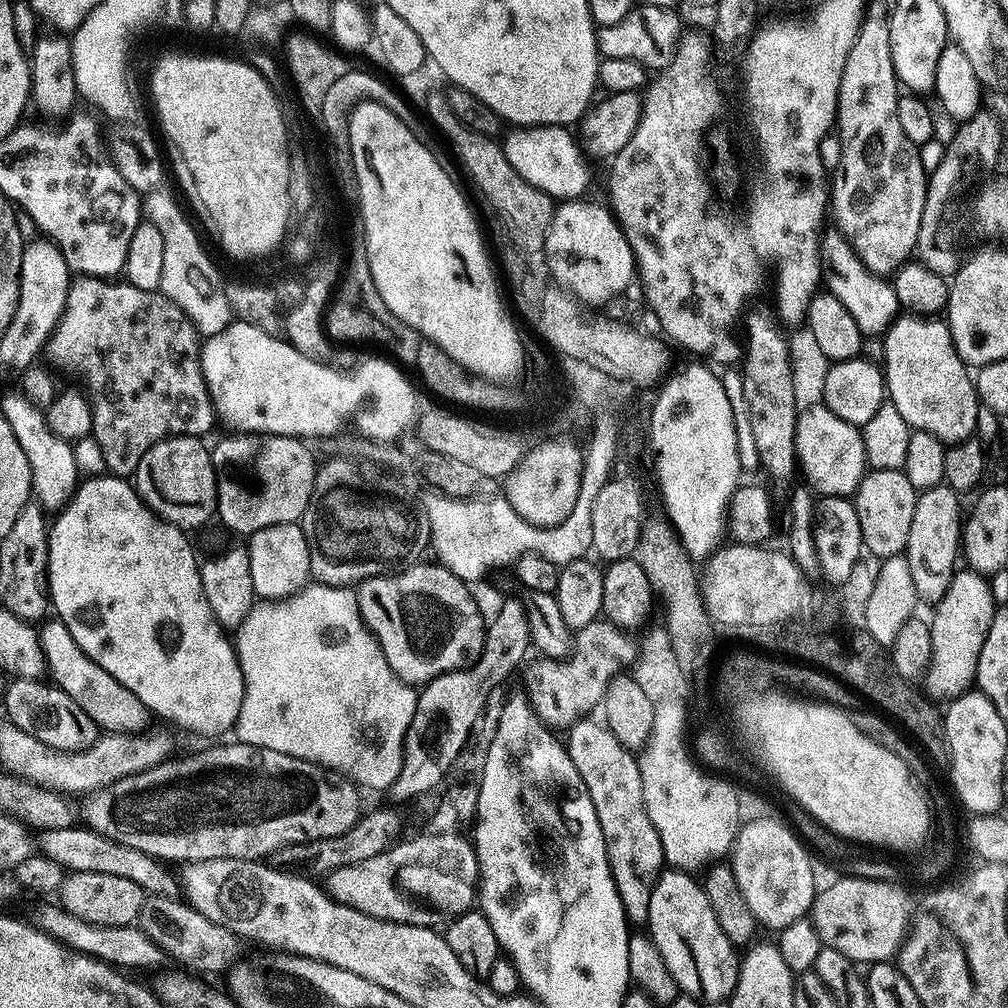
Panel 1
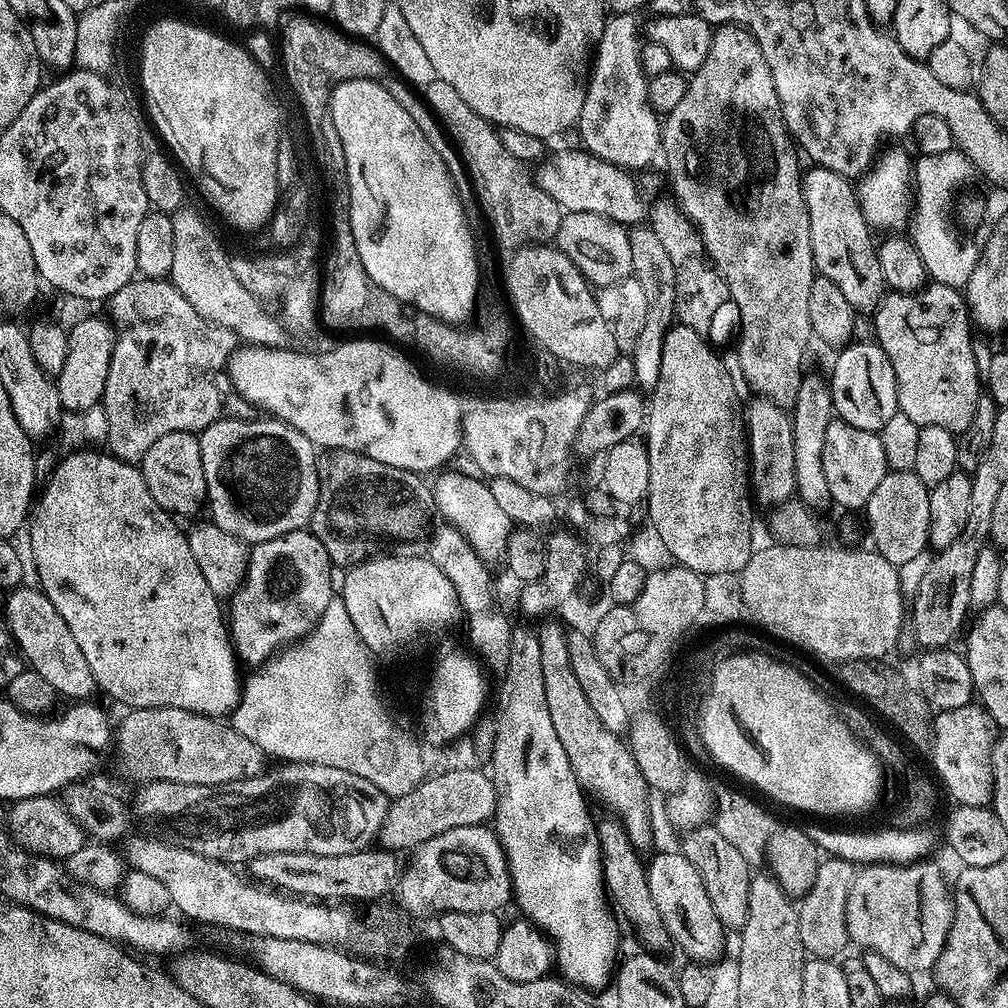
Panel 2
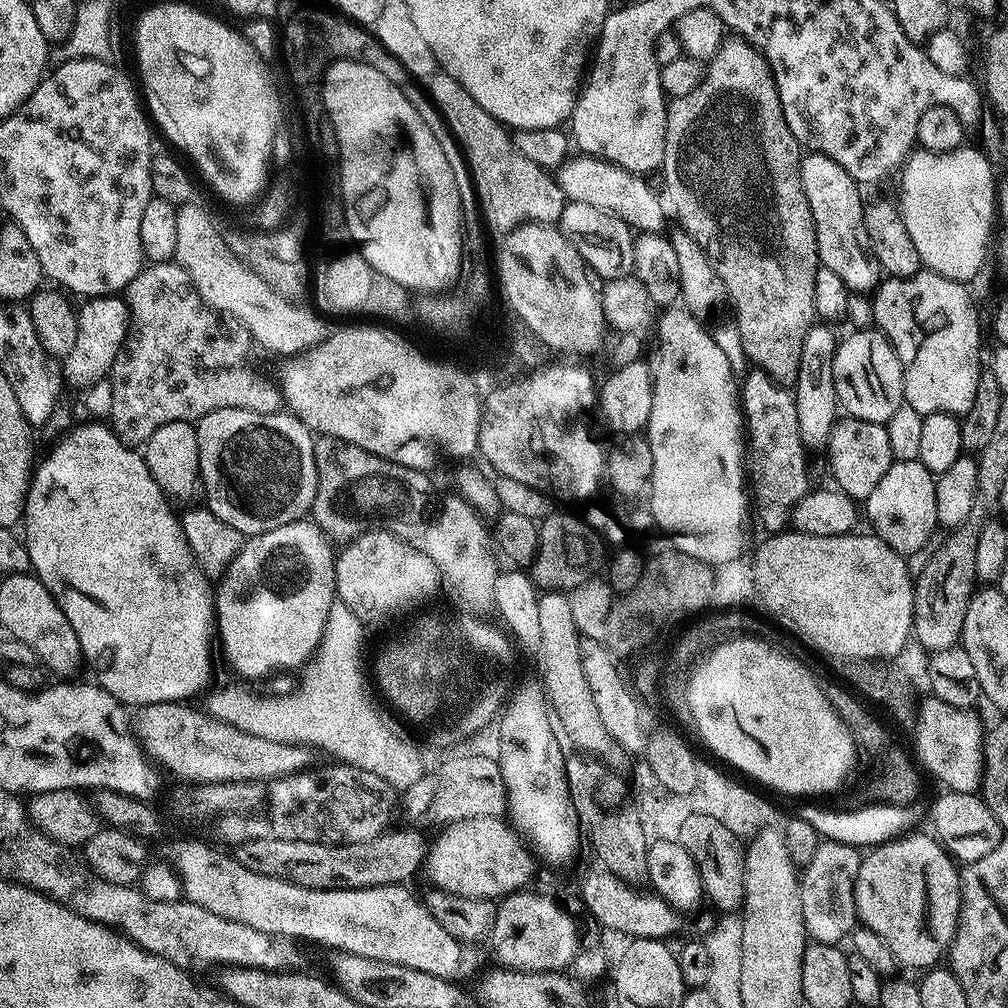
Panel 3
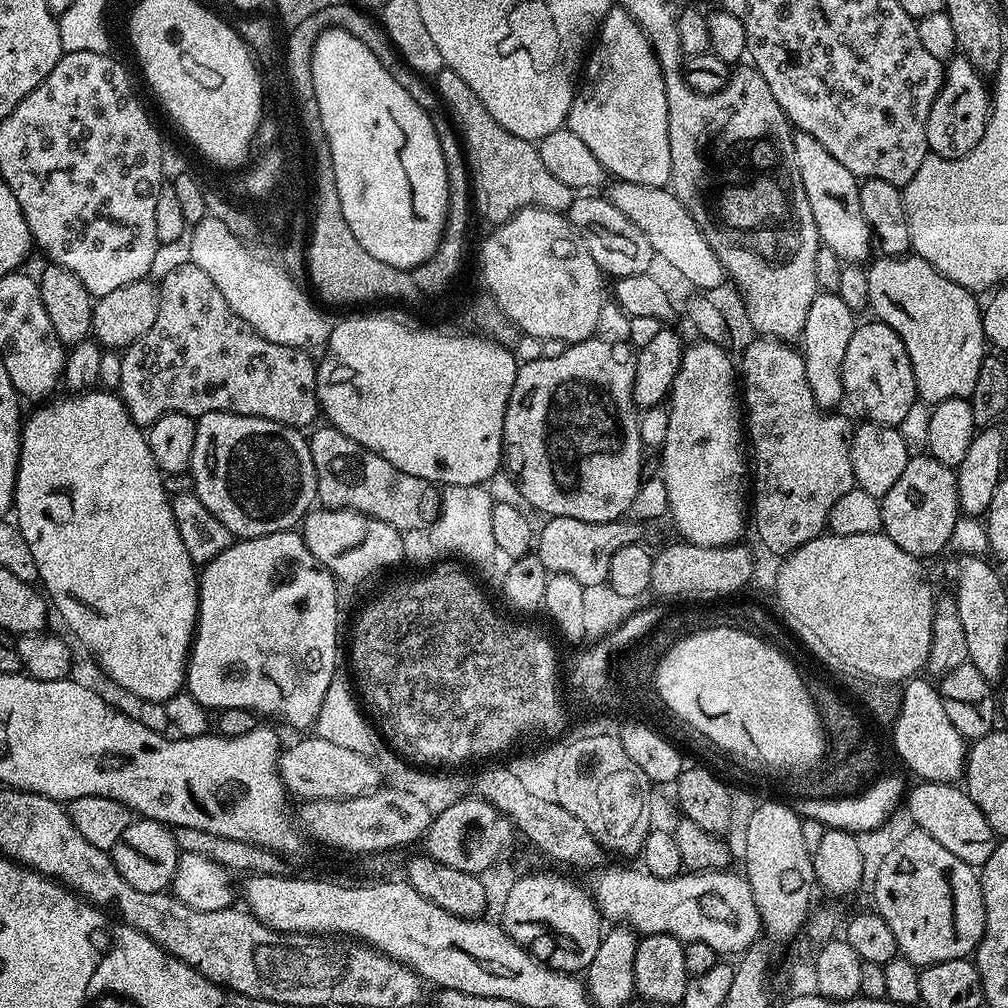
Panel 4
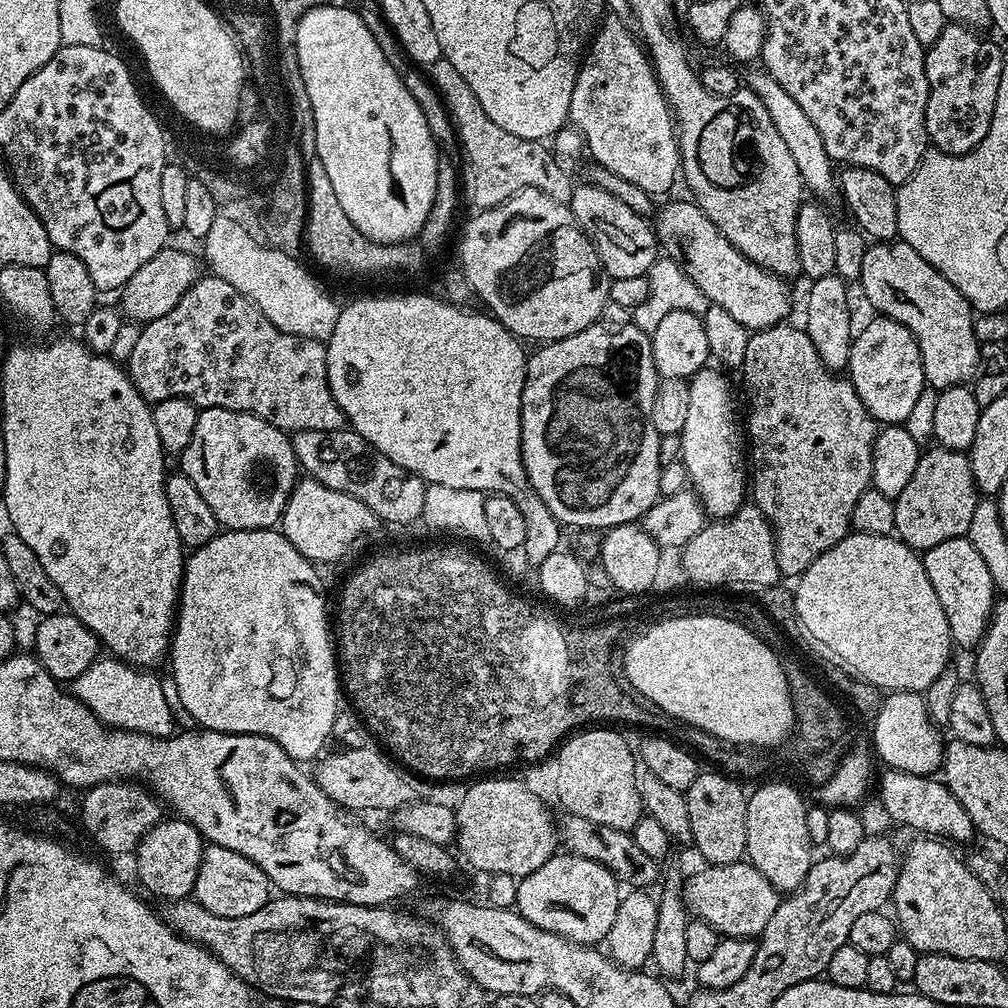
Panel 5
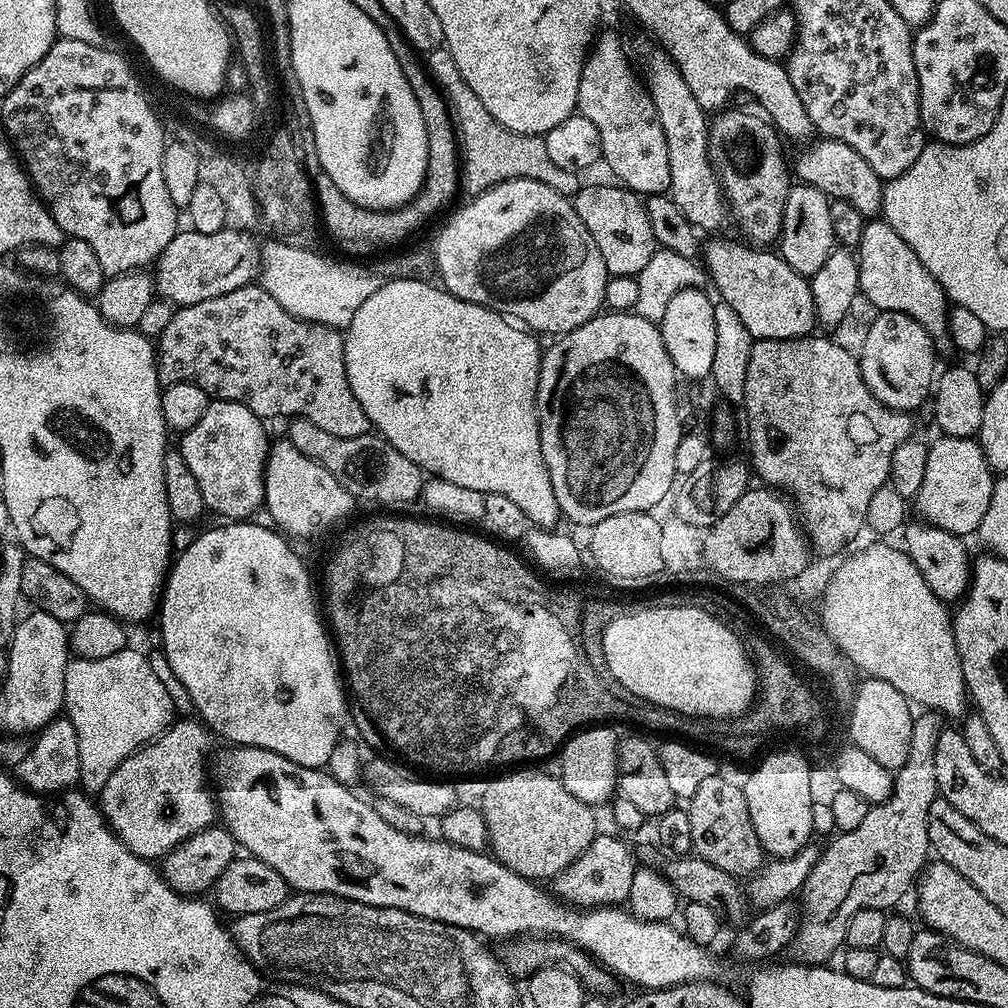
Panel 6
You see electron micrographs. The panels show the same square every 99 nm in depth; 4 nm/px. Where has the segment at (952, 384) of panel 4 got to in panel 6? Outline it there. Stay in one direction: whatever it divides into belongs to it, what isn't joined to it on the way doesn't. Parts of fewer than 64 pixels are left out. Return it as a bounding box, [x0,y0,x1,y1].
[858,218,950,337]

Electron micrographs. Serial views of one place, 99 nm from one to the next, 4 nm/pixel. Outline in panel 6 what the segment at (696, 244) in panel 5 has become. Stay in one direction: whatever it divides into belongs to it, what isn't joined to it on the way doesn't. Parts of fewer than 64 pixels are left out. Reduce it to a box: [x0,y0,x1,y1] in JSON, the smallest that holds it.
[702,238,817,341]

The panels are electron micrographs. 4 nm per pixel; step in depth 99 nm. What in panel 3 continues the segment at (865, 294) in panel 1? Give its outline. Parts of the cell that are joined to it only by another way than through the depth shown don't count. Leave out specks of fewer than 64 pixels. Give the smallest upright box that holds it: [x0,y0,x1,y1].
[800,152,881,293]

